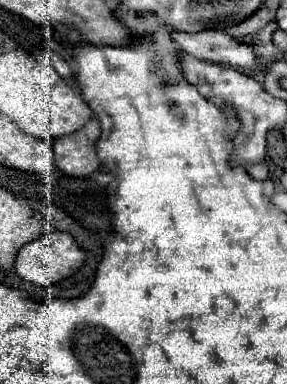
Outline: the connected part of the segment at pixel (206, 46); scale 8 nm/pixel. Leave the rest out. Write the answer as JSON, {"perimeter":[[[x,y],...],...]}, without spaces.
{"perimeter":[[[208,29],[208,31],[200,31],[200,33],[192,33],[192,35],[170,31],[170,35],[178,43],[180,49],[188,51],[190,55],[194,55],[198,59],[226,63],[232,67],[258,69],[254,47],[238,43],[222,29]]]}

